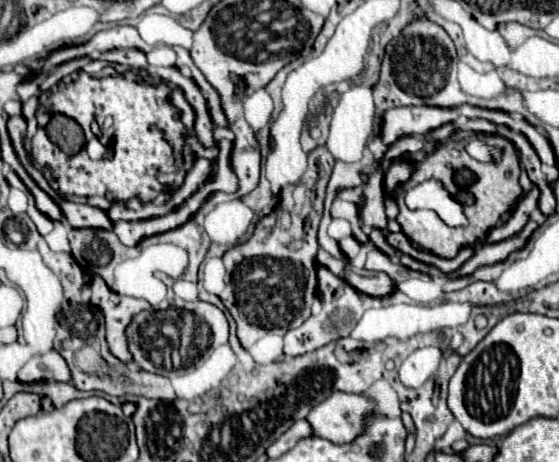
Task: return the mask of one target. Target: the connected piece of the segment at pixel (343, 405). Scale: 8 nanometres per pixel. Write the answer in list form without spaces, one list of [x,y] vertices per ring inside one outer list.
[[[333,392],[329,398],[313,406],[307,414],[313,436],[331,442],[351,442],[361,434],[361,422],[371,414],[375,402],[361,394]]]

